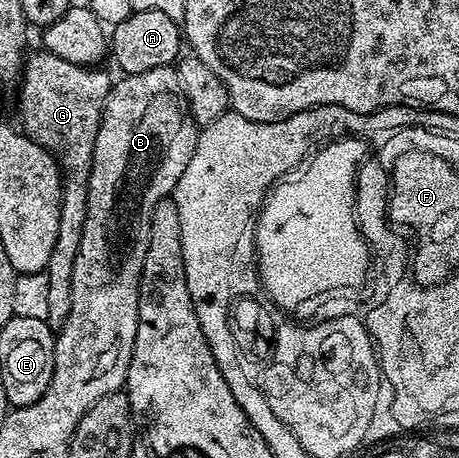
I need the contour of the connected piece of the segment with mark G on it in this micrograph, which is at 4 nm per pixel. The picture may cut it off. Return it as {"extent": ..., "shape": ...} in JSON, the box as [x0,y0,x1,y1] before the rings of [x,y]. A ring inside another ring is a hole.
{"extent":[19,49,111,333],"shape":[[[38,49],[34,55],[30,54],[25,60],[23,74],[19,80],[19,88],[21,87],[21,123],[26,135],[33,139],[45,151],[50,151],[53,158],[56,159],[58,167],[61,168],[61,209],[59,215],[59,233],[55,233],[55,245],[51,245],[51,257],[47,261],[44,273],[48,280],[48,314],[45,322],[49,324],[54,333],[60,331],[61,326],[65,324],[67,313],[71,313],[71,273],[75,273],[75,257],[79,257],[79,243],[83,241],[83,225],[87,221],[87,197],[89,196],[89,182],[91,181],[91,169],[93,168],[93,150],[95,149],[95,137],[99,133],[99,125],[103,117],[103,109],[105,102],[109,96],[109,88],[111,86],[111,78],[105,71],[100,71],[100,66],[94,65],[91,67],[80,67],[71,61],[63,61],[63,57],[55,57],[51,52],[44,49]]]}

